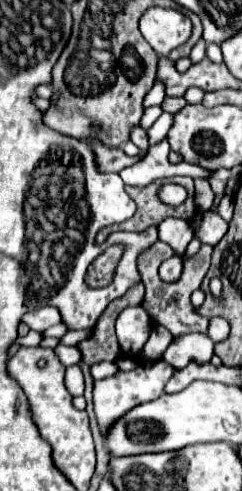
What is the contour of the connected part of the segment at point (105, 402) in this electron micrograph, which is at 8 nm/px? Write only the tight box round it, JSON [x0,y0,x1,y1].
[93,361,173,433]

